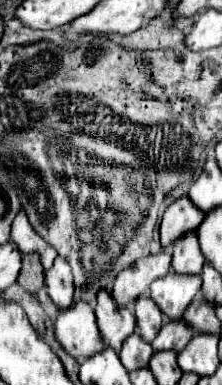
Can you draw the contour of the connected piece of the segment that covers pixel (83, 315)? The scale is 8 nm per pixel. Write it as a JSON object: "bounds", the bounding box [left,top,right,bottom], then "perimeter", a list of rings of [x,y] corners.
{"bounds":[54,302,104,358],"perimeter":[[[76,302],[62,310],[54,328],[56,340],[74,358],[90,358],[104,350],[94,308],[88,302]]]}

